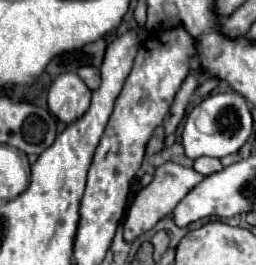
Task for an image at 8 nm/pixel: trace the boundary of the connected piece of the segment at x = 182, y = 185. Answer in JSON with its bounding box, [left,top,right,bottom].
[123,162,203,242]

